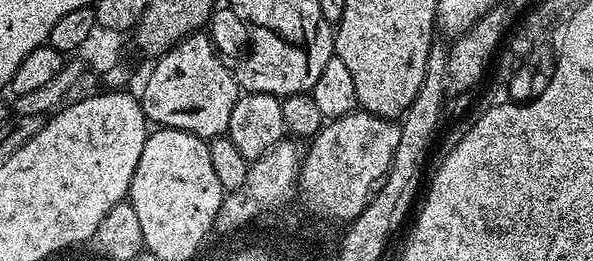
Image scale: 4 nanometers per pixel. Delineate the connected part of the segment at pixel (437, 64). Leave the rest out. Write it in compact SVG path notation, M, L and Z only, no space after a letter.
M431 47L428 54L428 66L426 67L426 77L416 94L416 98L410 103L400 120L400 141L397 160L394 164L393 175L390 182L378 196L387 209L393 210L396 206L407 204L409 200L414 200L419 195L418 179L422 176L422 167L426 164L426 155L430 152L430 143L434 140L434 131L438 128L438 115L442 112L442 103L448 97L448 62L450 54L445 47Z

